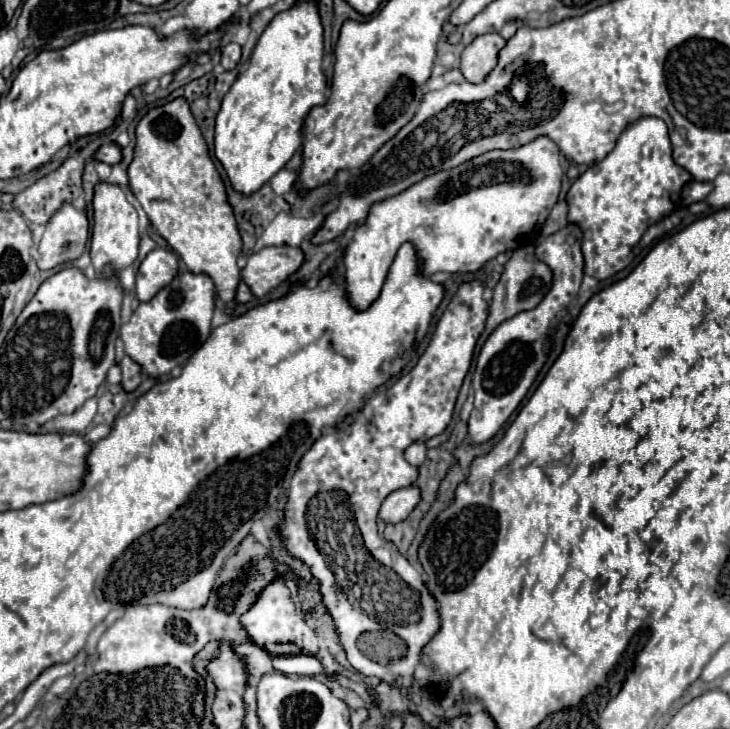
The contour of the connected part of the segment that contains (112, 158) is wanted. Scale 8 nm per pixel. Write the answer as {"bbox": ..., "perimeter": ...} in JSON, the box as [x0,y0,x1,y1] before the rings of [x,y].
{"bbox":[95,143,121,165],"perimeter":[[[109,143],[109,145],[101,145],[97,151],[95,151],[95,159],[97,161],[103,161],[103,163],[109,163],[109,165],[115,165],[121,161],[121,151],[115,143]]]}

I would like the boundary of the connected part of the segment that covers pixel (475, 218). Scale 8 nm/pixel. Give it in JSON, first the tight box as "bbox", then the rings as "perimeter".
{"bbox":[345,135,563,309],"perimeter":[[[541,135],[521,147],[495,149],[473,157],[449,171],[433,173],[423,181],[411,185],[403,193],[375,203],[367,215],[367,221],[355,229],[353,241],[345,249],[345,279],[351,305],[355,305],[357,309],[367,309],[367,305],[371,305],[375,297],[379,297],[387,269],[399,245],[405,241],[411,241],[415,245],[419,259],[423,261],[423,273],[427,275],[439,271],[473,273],[479,271],[497,253],[519,249],[521,241],[523,245],[533,243],[541,233],[547,213],[557,203],[561,177],[563,169],[559,163],[559,149],[549,137]]]}

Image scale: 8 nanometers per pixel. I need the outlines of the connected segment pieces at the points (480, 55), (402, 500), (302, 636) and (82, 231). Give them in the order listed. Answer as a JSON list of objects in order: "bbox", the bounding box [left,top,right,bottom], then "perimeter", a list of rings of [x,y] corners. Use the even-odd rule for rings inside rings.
[{"bbox":[461,33,505,83],"perimeter":[[[499,33],[479,35],[473,43],[469,43],[461,53],[461,73],[467,81],[479,83],[491,69],[495,67],[495,57],[499,49],[505,45],[505,39]]]},{"bbox":[379,485,421,523],"perimeter":[[[415,485],[397,489],[383,501],[383,505],[379,509],[379,519],[383,519],[385,523],[403,521],[413,511],[413,507],[419,503],[419,499],[421,499],[419,487],[415,487]]]},{"bbox":[241,581,317,655],"perimeter":[[[277,581],[277,583],[269,585],[261,593],[261,597],[253,603],[253,607],[241,617],[241,623],[247,629],[253,643],[263,647],[269,655],[279,655],[279,653],[275,653],[275,647],[279,643],[293,643],[293,647],[297,647],[297,651],[305,653],[305,655],[315,655],[317,653],[317,635],[305,623],[305,619],[301,615],[301,607],[291,601],[291,593],[289,593],[289,589],[283,581]]]},{"bbox":[39,205,89,269],"perimeter":[[[63,205],[45,225],[39,243],[39,269],[53,269],[65,261],[81,257],[89,237],[89,221],[85,209]]]}]

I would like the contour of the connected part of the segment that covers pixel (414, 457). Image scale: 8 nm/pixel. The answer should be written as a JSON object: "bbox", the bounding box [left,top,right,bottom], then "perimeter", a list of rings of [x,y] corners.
{"bbox":[405,441,427,465],"perimeter":[[[417,441],[417,443],[411,443],[407,449],[405,449],[405,459],[411,463],[411,465],[421,465],[427,457],[427,447],[423,441]]]}

